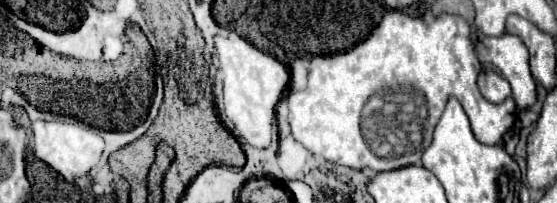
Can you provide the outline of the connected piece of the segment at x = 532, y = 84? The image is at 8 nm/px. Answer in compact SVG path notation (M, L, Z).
M472 26L472 32L470 32L470 40L474 44L474 50L476 50L476 56L482 64L482 68L486 70L492 70L500 76L504 76L510 86L512 86L512 96L516 100L516 104L520 108L528 108L536 102L536 80L534 76L530 74L530 66L528 66L528 50L524 46L524 42L514 36L514 34L502 34L502 36L486 36L486 34L480 34L474 26Z

